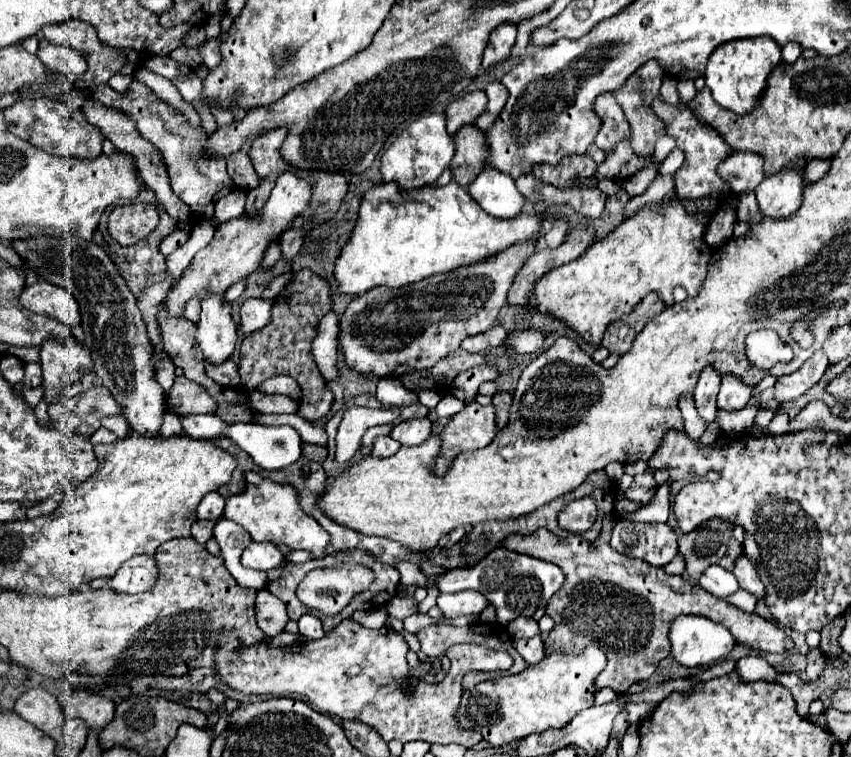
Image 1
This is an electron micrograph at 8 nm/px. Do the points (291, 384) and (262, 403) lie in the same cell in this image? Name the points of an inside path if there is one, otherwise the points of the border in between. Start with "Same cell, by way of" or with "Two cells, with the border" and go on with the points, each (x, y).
Two cells, with the border (255, 390), (269, 395), (288, 395), (289, 397), (291, 397), (291, 399), (294, 399), (296, 402), (298, 402)

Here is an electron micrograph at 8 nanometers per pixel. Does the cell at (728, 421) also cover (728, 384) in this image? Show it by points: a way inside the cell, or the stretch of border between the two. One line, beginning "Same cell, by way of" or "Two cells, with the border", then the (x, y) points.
Two cells, with the border (718, 409), (724, 409), (729, 411), (738, 411), (743, 409), (745, 406), (747, 406), (749, 400), (751, 399), (754, 388)

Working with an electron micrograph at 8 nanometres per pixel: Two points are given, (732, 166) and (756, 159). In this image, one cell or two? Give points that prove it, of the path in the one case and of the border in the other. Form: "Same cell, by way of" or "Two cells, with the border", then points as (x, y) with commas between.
Same cell, by way of (747, 170)

